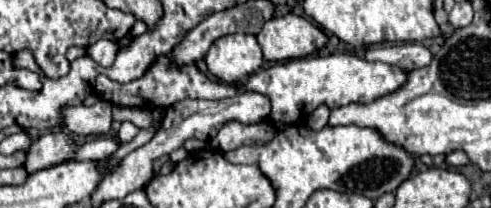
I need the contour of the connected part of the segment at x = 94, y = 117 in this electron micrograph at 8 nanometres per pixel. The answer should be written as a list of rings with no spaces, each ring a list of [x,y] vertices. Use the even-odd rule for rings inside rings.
[[[98,100],[94,106],[64,106],[62,108],[62,124],[78,136],[88,134],[106,134],[110,130],[112,118],[110,118],[112,104],[106,104],[106,100]]]

